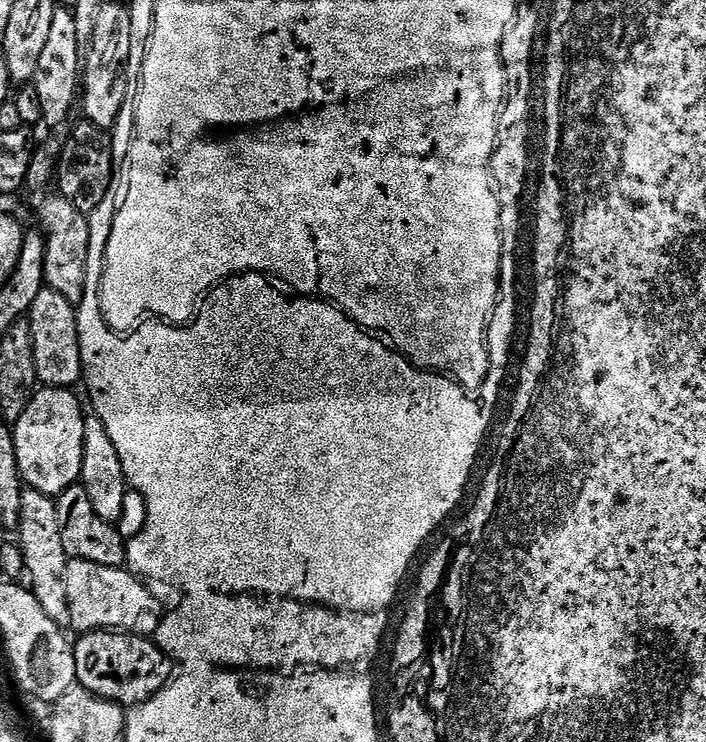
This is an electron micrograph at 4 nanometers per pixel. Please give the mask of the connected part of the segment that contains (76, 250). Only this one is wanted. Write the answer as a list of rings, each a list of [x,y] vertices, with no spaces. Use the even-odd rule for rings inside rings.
[[[59,194],[40,199],[36,204],[36,212],[47,242],[46,270],[44,271],[45,285],[57,290],[71,304],[78,306],[85,294],[90,244],[88,216],[78,211],[68,199]]]

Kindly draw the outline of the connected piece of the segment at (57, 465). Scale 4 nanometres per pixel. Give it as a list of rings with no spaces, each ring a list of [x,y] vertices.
[[[41,387],[26,406],[22,418],[14,421],[21,481],[53,498],[59,498],[71,484],[77,483],[82,470],[86,408],[84,412],[76,394],[67,388]]]

